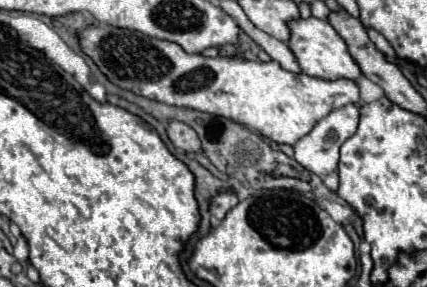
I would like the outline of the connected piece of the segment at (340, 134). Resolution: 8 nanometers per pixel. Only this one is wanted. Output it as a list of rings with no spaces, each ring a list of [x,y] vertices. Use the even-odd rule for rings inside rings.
[[[346,104],[342,108],[336,108],[332,110],[326,118],[322,118],[304,138],[298,140],[298,146],[294,146],[294,158],[298,158],[296,162],[300,166],[304,166],[306,170],[310,170],[312,174],[316,176],[326,176],[324,178],[324,184],[336,192],[338,190],[338,174],[334,172],[336,166],[338,166],[338,152],[340,152],[340,146],[358,130],[358,120],[360,120],[360,112],[358,112],[358,106],[354,104]],[[296,148],[298,148],[298,156],[296,156]]]

